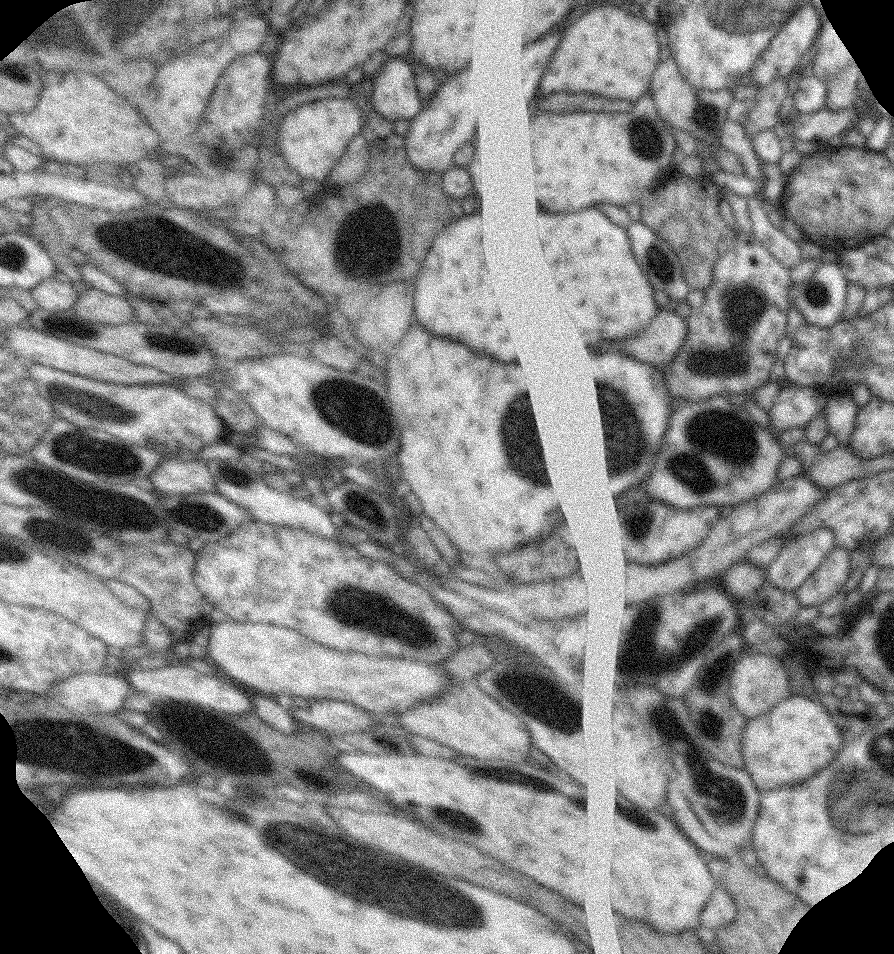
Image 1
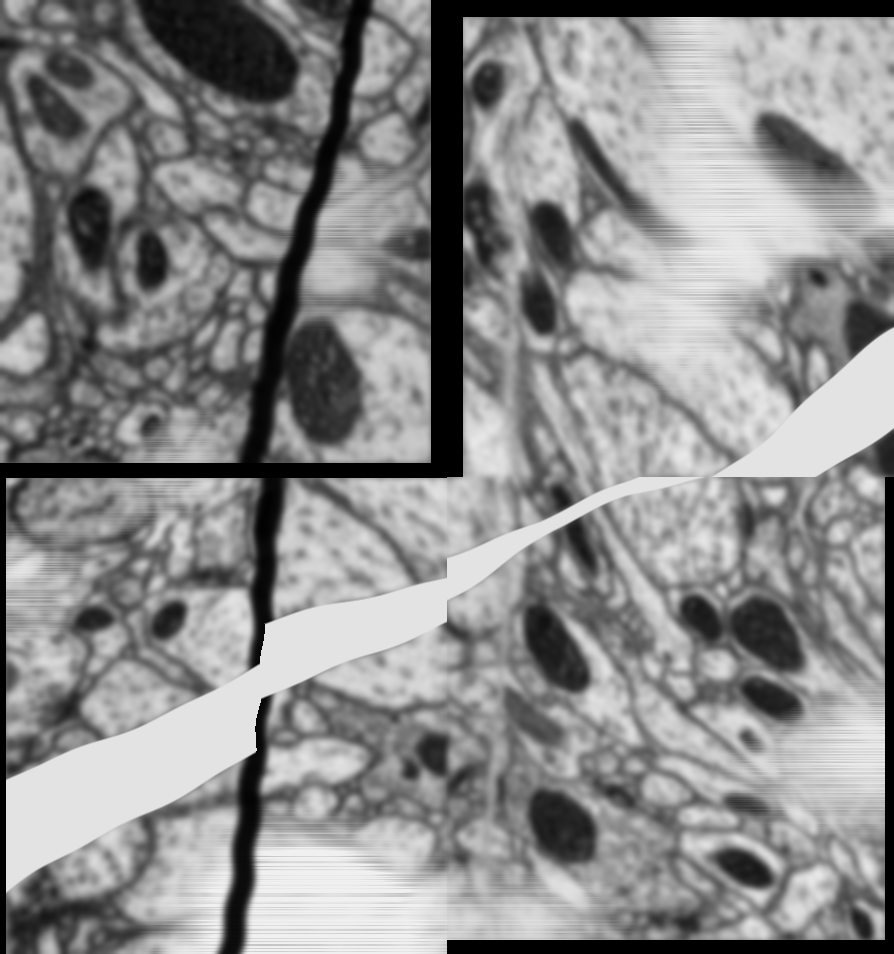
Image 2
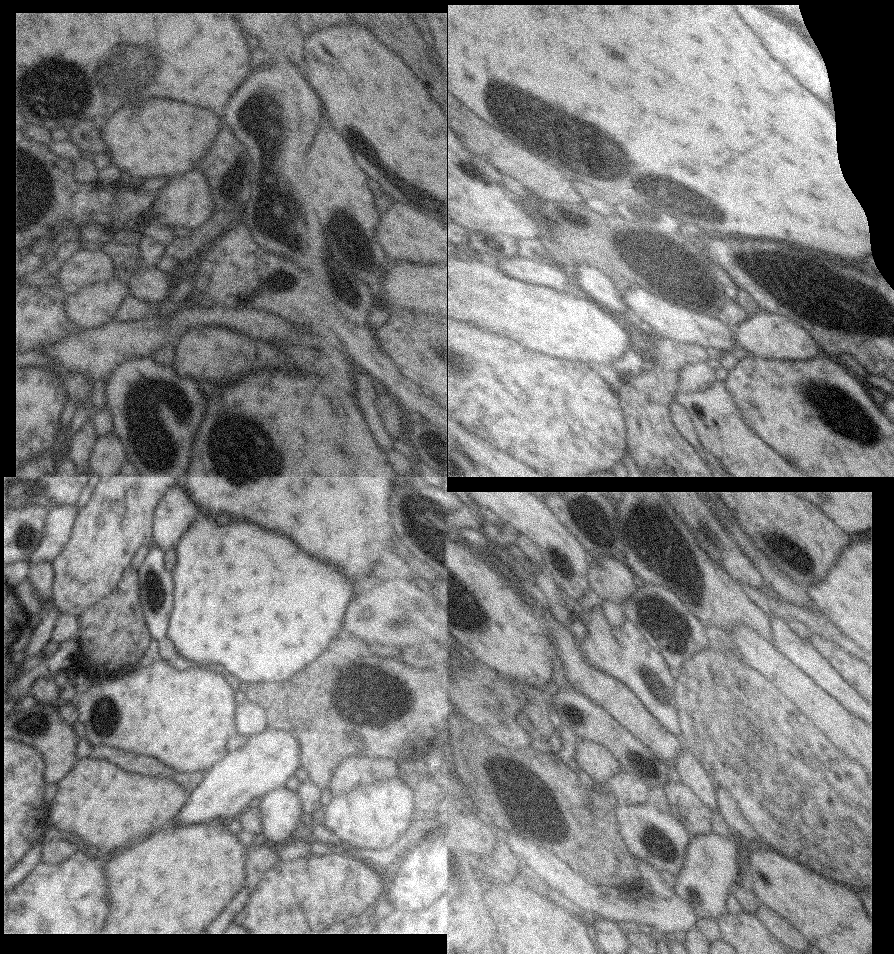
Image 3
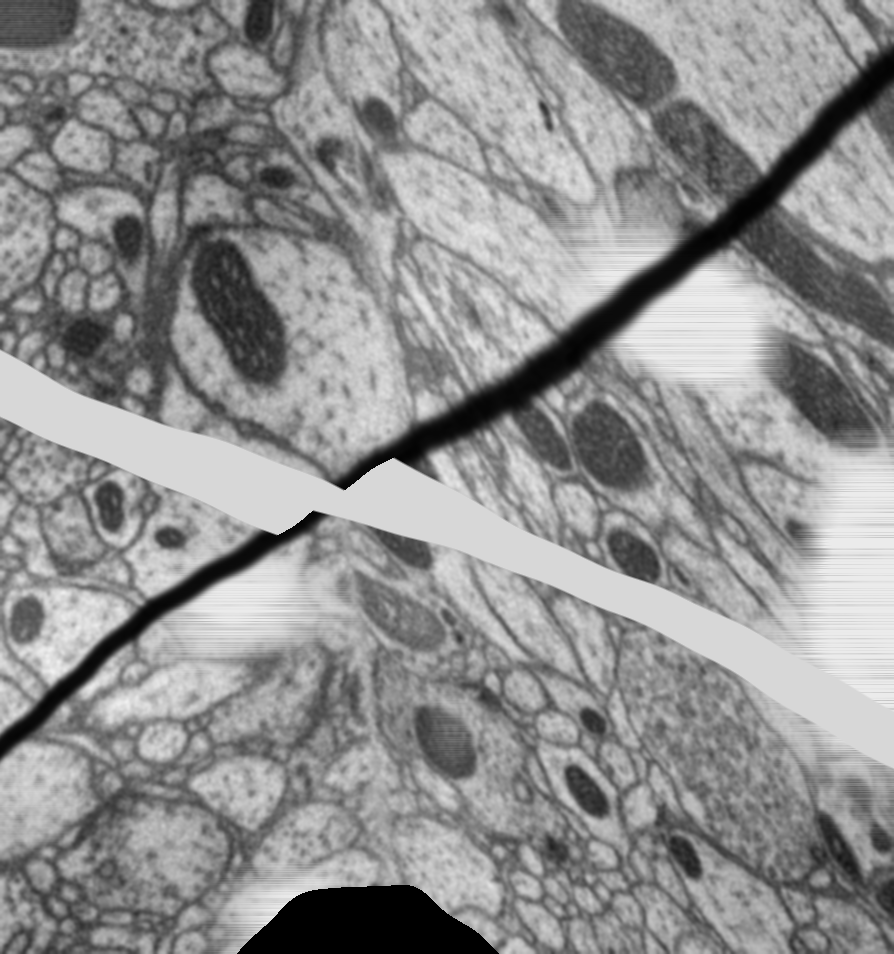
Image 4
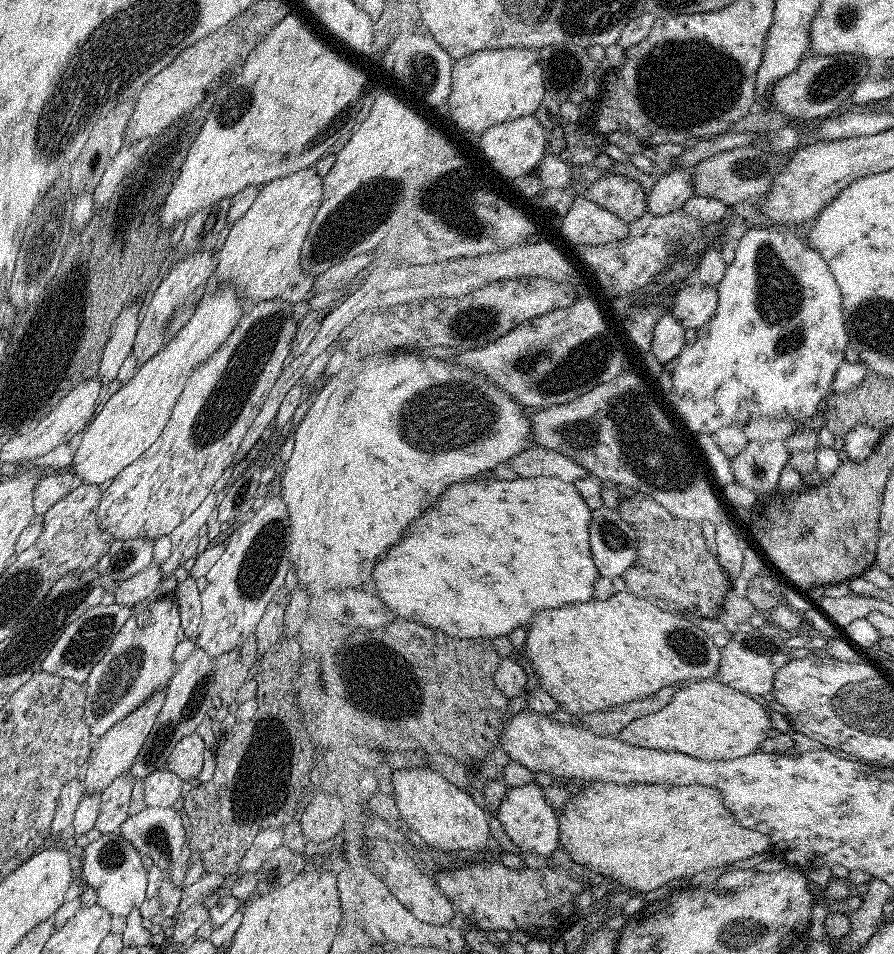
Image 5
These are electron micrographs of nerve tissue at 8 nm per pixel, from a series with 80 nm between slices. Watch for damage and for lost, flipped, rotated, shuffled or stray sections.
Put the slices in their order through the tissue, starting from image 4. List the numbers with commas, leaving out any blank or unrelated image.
4, 2, 3, 1, 5

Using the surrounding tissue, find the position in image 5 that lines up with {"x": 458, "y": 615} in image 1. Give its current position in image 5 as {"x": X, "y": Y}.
{"x": 310, "y": 325}

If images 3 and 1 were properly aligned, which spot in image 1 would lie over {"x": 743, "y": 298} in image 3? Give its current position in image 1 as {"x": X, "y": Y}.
{"x": 138, "y": 722}

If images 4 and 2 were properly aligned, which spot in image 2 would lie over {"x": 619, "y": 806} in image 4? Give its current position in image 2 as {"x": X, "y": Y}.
{"x": 791, "y": 878}

